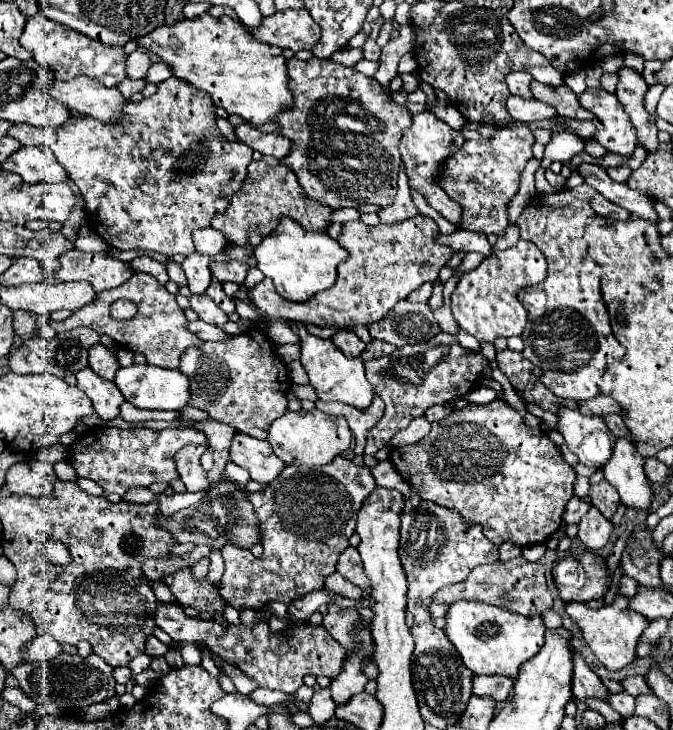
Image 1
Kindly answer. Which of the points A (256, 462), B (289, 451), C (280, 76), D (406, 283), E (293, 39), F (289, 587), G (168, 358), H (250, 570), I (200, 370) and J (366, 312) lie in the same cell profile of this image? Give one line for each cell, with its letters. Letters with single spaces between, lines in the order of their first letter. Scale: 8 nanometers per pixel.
A
B
C
D J
E
F H
G
I

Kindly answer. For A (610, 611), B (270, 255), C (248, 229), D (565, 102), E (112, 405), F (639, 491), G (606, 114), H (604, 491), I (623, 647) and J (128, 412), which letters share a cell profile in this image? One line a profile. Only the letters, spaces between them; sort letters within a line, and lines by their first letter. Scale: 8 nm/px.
A I
B
C
D
E
F
G
H
J

